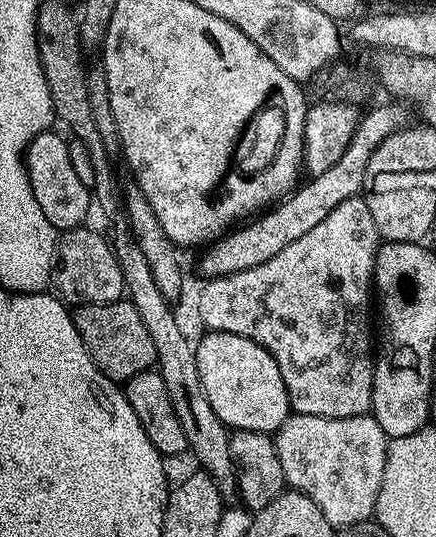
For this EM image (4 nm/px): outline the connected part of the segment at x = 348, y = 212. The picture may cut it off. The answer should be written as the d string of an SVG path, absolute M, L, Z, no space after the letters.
M356 196L349 200L341 200L341 204L337 204L337 208L333 208L333 212L329 212L329 216L325 216L325 220L321 220L321 224L316 224L309 232L305 232L305 236L301 236L301 240L293 240L293 244L289 244L289 248L285 248L282 252L277 252L277 256L273 256L273 260L265 260L265 264L257 264L257 268L249 268L245 272L237 272L230 274L224 278L212 278L204 281L202 284L203 291L199 294L199 318L207 325L208 331L216 330L217 332L229 332L237 336L245 336L249 340L256 342L261 348L265 348L273 356L273 360L277 360L277 368L281 368L281 380L285 380L285 388L289 392L289 400L291 401L291 409L294 413L304 414L305 416L325 416L326 418L348 418L349 416L361 416L362 414L371 413L371 401L373 400L373 368L375 367L375 354L373 346L371 350L371 310L373 314L373 279L375 276L375 257L379 251L381 239L379 237L379 229L377 224L373 224L373 212L369 212L369 204L366 197Z

